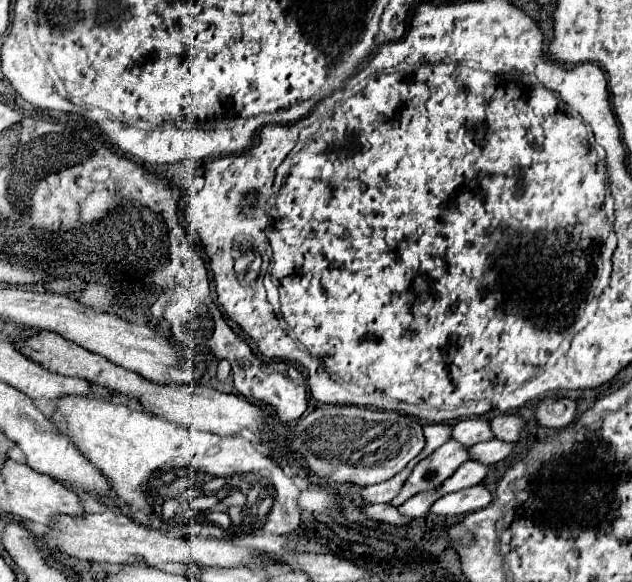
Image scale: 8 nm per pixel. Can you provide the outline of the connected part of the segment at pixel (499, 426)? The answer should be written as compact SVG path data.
M497 415L491 419L491 425L493 425L493 433L495 433L495 439L501 439L501 441L519 441L525 427L527 427L527 421L521 417L521 415Z

